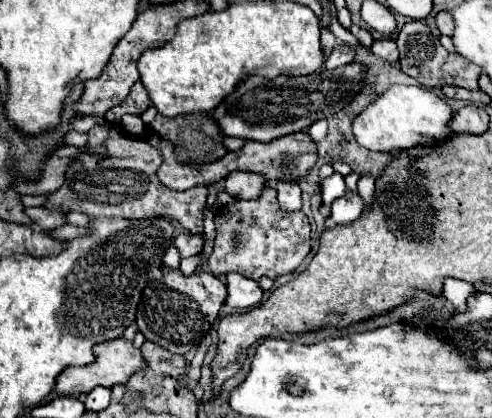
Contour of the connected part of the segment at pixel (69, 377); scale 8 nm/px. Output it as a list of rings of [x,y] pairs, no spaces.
[[[118,338],[118,340],[108,340],[100,344],[100,356],[96,356],[96,360],[88,366],[80,366],[80,368],[66,368],[58,380],[56,380],[56,392],[58,394],[82,394],[82,392],[90,392],[94,390],[94,386],[114,386],[114,384],[122,384],[126,382],[132,374],[136,374],[138,370],[146,368],[146,360],[142,358],[142,352],[138,348],[132,346],[130,340]]]

